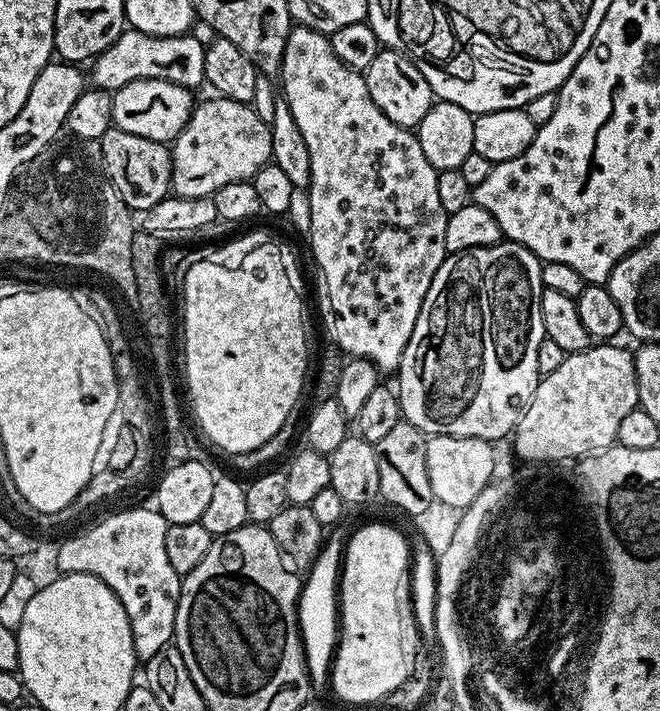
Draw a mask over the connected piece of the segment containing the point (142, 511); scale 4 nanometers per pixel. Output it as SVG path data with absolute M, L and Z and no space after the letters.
M155 507L128 508L62 541L56 552L61 573L90 574L114 590L118 602L122 602L122 610L126 610L130 618L136 659L140 662L154 658L158 650L169 647L176 631L182 577L170 566L170 557L166 555L168 525Z

